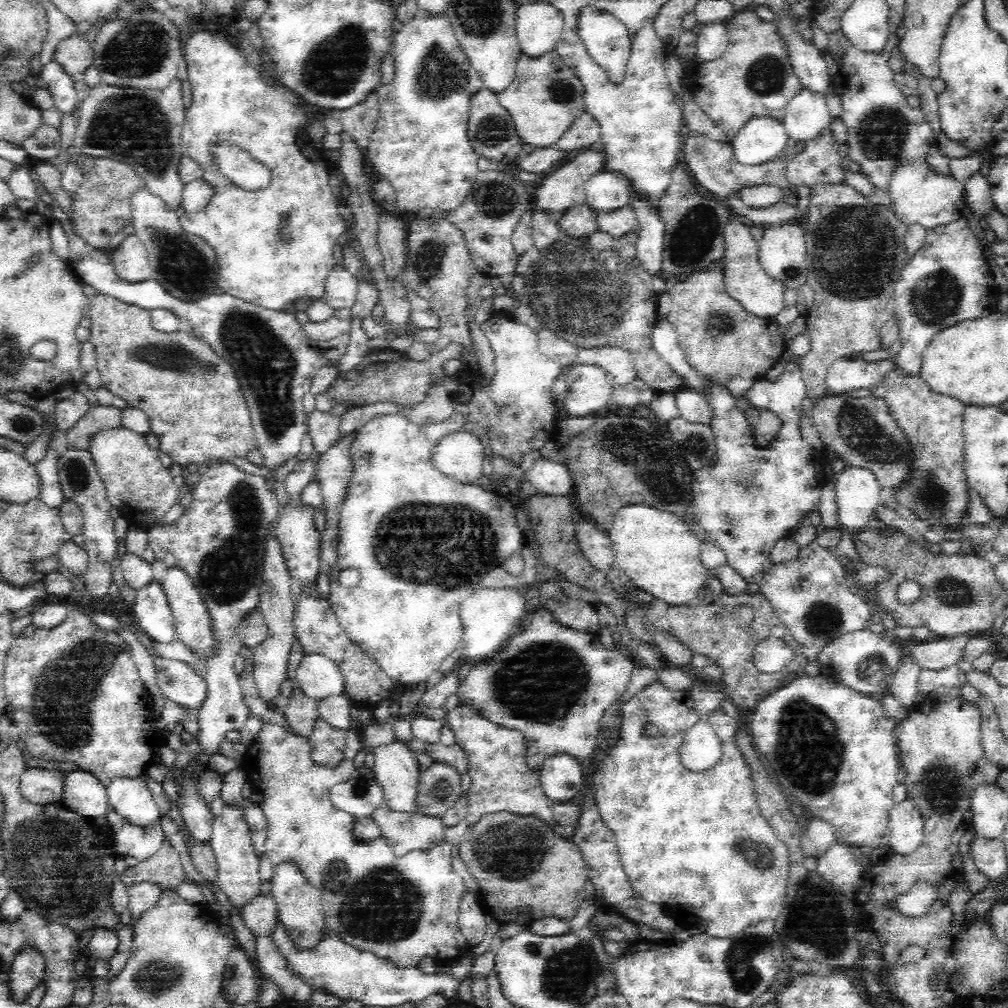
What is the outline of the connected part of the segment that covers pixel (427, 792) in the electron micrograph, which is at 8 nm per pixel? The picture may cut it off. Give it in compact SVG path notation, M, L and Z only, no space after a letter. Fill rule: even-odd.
M438 760L428 770L424 770L418 790L418 802L422 812L442 820L444 814L456 804L456 800L464 796L460 776L462 774L454 766Z

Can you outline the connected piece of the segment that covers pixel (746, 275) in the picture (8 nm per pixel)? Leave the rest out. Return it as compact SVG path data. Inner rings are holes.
M730 216L726 228L724 228L724 240L726 240L726 256L722 258L722 268L724 268L724 278L726 278L726 288L728 292L754 316L774 320L788 304L786 304L786 284L772 278L762 262L760 262L760 242L756 242L750 234L750 228L744 226Z

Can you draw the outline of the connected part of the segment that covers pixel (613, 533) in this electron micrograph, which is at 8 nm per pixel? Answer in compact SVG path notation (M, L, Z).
M624 506L616 512L608 538L614 548L614 564L628 578L630 586L640 588L668 606L684 606L692 602L708 584L712 572L700 562L700 540L672 512L650 506Z

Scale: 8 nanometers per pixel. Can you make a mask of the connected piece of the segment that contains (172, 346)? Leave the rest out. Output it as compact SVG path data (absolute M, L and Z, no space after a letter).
M96 294L88 300L90 318L90 342L96 348L98 372L102 376L102 388L126 400L132 408L144 410L150 416L152 432L160 438L160 454L164 460L174 460L174 464L204 464L218 458L246 458L254 444L254 432L250 424L244 398L234 376L234 370L216 356L216 352L206 342L192 342L186 334L174 332L164 334L156 330L150 322L150 310L140 306L130 306L118 298L106 294Z

